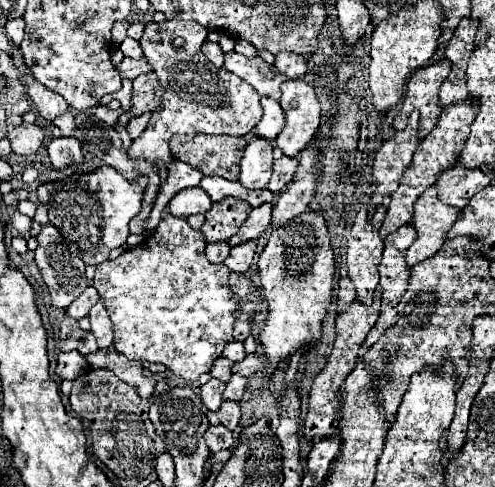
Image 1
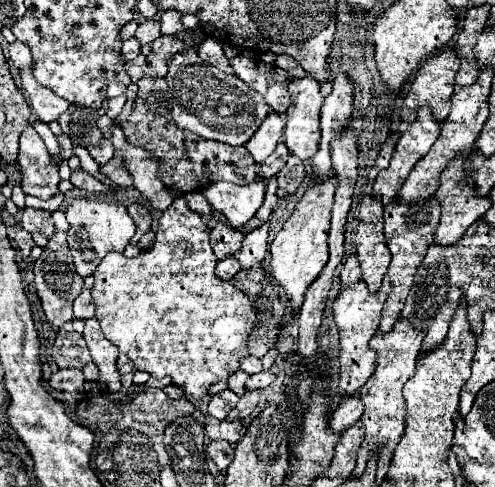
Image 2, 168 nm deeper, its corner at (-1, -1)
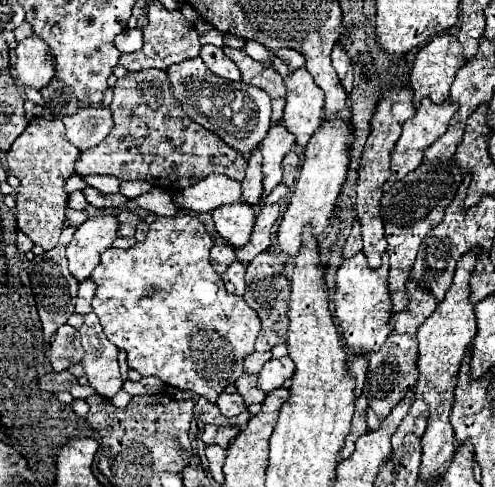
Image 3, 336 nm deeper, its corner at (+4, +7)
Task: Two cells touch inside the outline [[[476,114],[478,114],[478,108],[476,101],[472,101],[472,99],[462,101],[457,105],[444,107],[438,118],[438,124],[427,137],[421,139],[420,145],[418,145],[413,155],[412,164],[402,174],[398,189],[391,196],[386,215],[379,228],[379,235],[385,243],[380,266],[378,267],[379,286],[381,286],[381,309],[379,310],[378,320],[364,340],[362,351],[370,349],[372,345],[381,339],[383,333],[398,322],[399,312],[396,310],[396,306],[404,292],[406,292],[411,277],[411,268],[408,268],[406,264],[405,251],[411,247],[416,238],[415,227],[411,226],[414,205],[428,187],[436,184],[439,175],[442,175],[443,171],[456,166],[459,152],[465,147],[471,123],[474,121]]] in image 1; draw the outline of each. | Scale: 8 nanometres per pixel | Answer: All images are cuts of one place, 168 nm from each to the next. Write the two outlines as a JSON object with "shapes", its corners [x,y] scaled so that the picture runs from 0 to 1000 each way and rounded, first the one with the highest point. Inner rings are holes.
{"shapes":[[[[954,203],[895,222],[885,242],[885,255],[863,281],[851,285],[848,298],[844,298],[834,318],[832,337],[812,357],[804,388],[790,402],[780,441],[766,468],[770,491],[780,491],[784,480],[802,474],[810,462],[830,458],[830,448],[836,444],[836,421],[853,396],[871,380],[881,378],[887,359],[893,359],[895,351],[921,341],[927,312],[939,302],[952,253],[958,248],[962,234],[966,234],[966,222],[962,207],[954,207]]],[[[830,458],[810,462],[802,474],[784,480],[780,491],[774,491],[778,507],[768,534],[766,559],[766,587],[770,587],[770,634],[766,637],[766,651],[756,671],[747,676],[745,686],[735,698],[731,721],[747,717],[752,708],[770,696],[770,688],[778,684],[788,671],[794,671],[804,661],[806,641],[800,637],[808,612],[820,600],[824,579],[830,569],[830,550],[824,550],[818,532],[818,515],[830,507],[840,489],[838,466]]]]}

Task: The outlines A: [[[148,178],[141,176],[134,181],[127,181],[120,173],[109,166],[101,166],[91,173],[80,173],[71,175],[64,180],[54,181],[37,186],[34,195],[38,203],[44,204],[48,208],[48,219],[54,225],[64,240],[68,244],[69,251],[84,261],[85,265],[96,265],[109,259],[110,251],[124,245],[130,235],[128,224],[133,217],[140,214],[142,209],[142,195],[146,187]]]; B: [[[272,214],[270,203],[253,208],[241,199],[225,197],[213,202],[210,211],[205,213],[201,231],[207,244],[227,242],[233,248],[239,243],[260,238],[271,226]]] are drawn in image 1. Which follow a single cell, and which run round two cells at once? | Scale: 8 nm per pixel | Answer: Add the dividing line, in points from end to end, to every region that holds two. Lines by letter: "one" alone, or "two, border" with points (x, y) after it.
A: one
B: two, border (253, 208), (241, 225), (227, 242)

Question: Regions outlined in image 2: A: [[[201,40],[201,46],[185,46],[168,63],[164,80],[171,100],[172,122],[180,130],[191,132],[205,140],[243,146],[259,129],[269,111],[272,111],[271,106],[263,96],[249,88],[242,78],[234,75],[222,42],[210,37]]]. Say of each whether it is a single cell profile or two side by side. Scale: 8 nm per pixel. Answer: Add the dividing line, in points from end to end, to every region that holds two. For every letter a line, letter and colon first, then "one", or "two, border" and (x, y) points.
A: two, border (197, 46), (197, 53), (204, 61), (215, 65), (226, 73), (233, 74)

